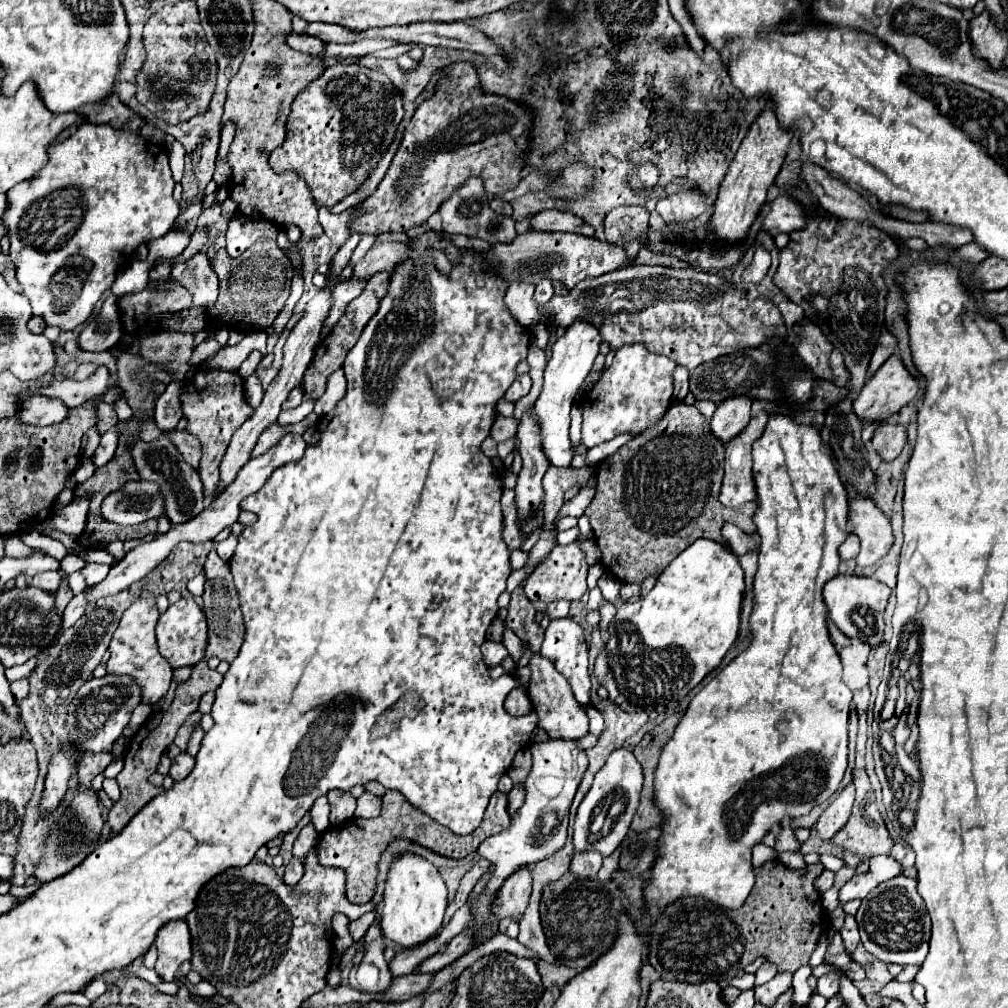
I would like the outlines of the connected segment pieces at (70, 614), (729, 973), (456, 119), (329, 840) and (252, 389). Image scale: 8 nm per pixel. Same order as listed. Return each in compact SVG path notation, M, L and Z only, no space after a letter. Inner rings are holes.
M83 593L81 595L75 595L71 599L71 603L67 605L67 609L63 611L63 631L69 629L71 625L75 625L75 621L83 615L85 607L87 607L87 601L85 601L85 595Z
M769 861L763 867L755 869L755 887L747 897L741 909L723 909L709 905L703 899L683 899L667 907L661 915L657 927L651 933L651 951L649 963L665 981L685 981L685 983L703 983L703 981L731 981L735 977L735 947L745 945L743 955L739 953L739 967L747 967L755 957L765 955L771 963L775 963L778 972L795 973L799 967L809 963L809 957L817 945L819 935L827 929L829 919L821 907L821 895L813 887L813 879L823 871L821 865L809 865L807 875L785 867L781 861Z
M471 63L447 65L435 71L435 75L439 73L445 77L439 77L435 93L419 103L385 179L373 195L359 203L363 213L357 221L349 221L353 207L339 215L319 209L325 235L337 245L343 245L353 233L381 235L423 225L469 177L483 179L487 195L503 195L521 181L519 157L531 141L531 113L507 97L483 93Z
M385 791L383 795L383 809L381 815L375 819L349 819L341 825L331 825L321 841L319 841L319 861L325 867L343 867L347 871L347 899L351 903L367 903L375 893L375 877L377 877L377 861L381 851L395 839L411 839L417 841L441 855L447 857L465 857L473 851L477 851L479 843L491 835L501 833L511 825L511 815L507 811L507 793L495 791L491 795L491 801L487 805L483 823L475 833L469 833L467 837L455 837L451 829L443 829L437 821L431 821L431 817L425 817L425 813L419 813L399 791Z
M257 375L247 377L247 379L245 379L245 399L247 399L247 403L249 403L253 409L259 405L261 393L263 393L263 389L261 389L261 383L259 383Z

